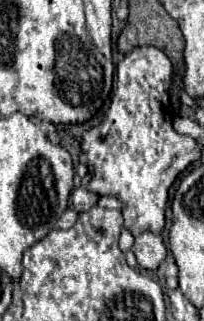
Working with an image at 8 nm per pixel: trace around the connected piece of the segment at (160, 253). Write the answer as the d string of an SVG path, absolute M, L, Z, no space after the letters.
M143 232L141 236L137 236L131 250L135 252L139 266L147 268L147 270L157 270L157 266L167 256L167 248L163 244L163 238L153 232Z

